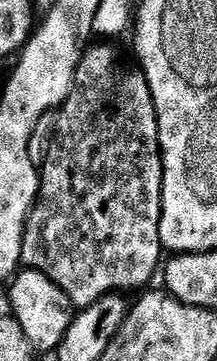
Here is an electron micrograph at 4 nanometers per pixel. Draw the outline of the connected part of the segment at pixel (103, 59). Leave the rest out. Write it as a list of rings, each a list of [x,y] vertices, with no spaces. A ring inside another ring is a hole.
[[[100,43],[104,45],[89,44],[84,50],[82,59],[78,63],[78,71],[74,75],[74,83],[70,95],[60,106],[56,117],[56,130],[52,133],[52,142],[48,145],[48,154],[44,157],[44,165],[39,166],[40,194],[36,196],[36,205],[30,211],[28,222],[24,225],[24,238],[22,239],[21,262],[27,268],[38,271],[55,283],[65,295],[72,300],[77,310],[82,310],[87,305],[98,303],[98,299],[113,295],[127,294],[127,289],[140,291],[152,276],[157,276],[162,265],[160,253],[160,216],[162,215],[162,199],[164,198],[164,158],[160,155],[160,132],[158,131],[158,119],[154,99],[150,95],[150,87],[146,83],[144,74],[139,71],[127,73],[120,62],[120,53],[112,43]]]

